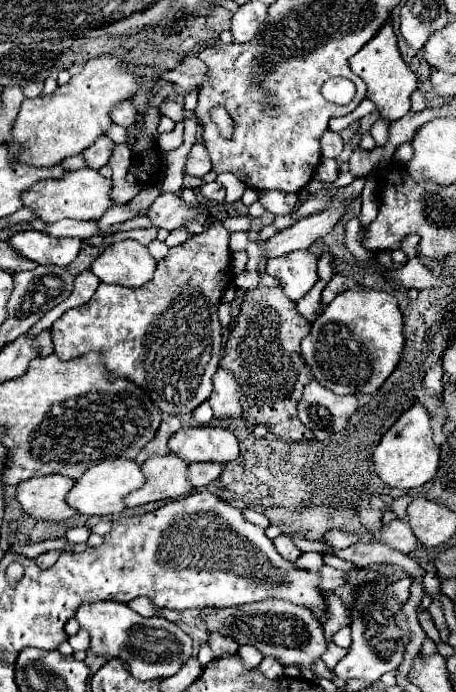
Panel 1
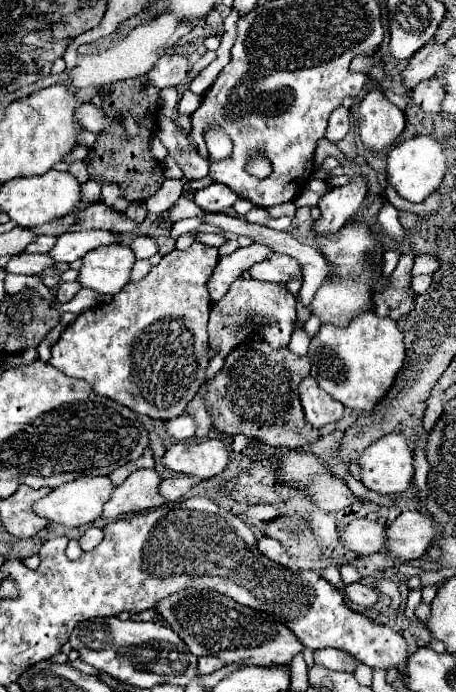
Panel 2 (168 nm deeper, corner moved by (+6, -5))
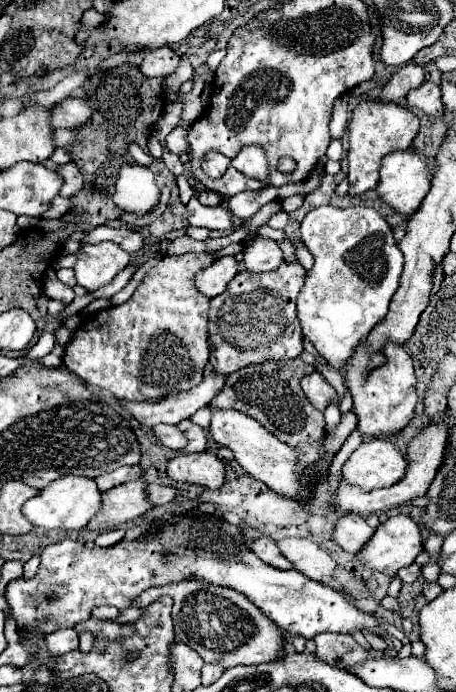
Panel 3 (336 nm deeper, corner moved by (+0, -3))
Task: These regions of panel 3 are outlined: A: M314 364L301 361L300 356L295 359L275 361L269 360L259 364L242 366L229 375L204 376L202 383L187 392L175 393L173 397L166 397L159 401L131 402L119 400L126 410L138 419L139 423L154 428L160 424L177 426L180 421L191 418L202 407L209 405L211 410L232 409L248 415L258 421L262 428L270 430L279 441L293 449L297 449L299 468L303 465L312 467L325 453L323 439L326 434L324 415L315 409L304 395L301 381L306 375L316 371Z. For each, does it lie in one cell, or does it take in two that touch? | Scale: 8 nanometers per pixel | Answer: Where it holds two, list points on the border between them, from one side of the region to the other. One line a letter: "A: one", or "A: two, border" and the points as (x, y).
A: two, border (225, 376), (223, 385), (209, 401), (209, 404)

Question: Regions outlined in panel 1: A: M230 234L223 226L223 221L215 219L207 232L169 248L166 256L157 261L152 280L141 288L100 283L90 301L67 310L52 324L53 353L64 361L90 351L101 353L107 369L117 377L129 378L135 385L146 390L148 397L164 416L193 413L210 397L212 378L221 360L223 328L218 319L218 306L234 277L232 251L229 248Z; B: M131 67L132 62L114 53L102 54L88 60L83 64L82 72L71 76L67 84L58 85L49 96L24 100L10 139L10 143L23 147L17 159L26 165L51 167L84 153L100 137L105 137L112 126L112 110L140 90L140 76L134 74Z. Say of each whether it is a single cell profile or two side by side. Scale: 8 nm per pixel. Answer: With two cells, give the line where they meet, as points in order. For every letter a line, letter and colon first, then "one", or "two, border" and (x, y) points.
A: one
B: one

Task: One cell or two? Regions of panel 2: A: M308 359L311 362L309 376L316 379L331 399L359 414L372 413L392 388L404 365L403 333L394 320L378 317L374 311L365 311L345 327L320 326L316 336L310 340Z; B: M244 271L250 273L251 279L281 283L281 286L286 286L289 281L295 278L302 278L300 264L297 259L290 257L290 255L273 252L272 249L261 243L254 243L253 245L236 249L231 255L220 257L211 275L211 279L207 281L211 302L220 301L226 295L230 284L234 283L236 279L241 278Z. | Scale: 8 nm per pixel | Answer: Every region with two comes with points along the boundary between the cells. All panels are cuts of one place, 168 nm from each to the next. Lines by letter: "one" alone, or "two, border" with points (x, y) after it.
A: one
B: two, border (273, 254), (254, 263), (248, 271)

